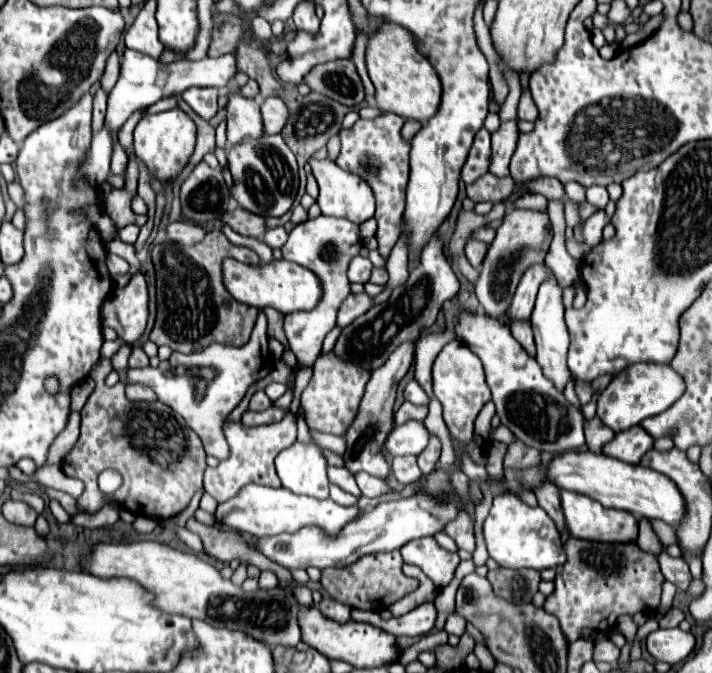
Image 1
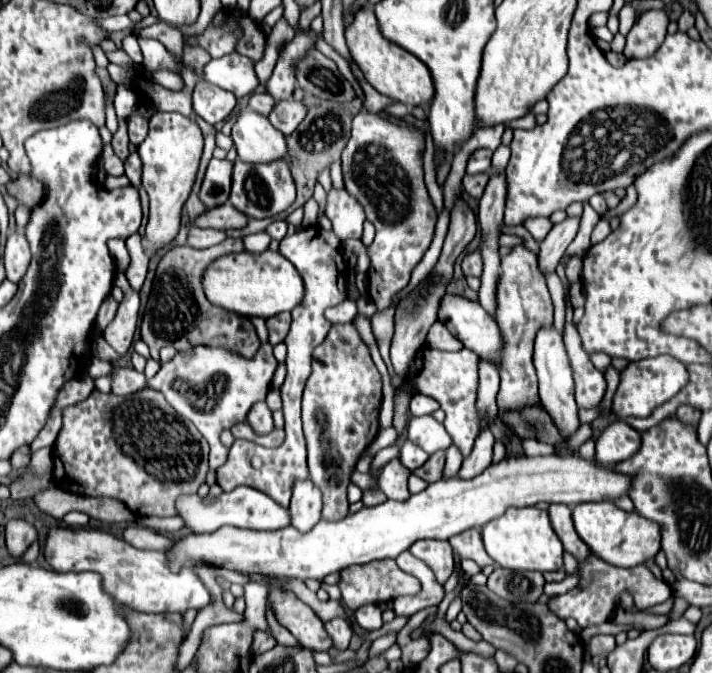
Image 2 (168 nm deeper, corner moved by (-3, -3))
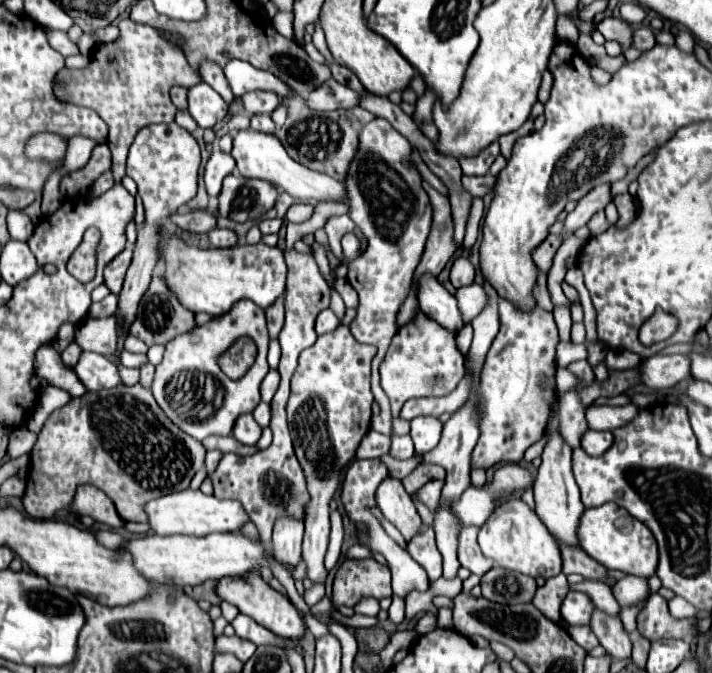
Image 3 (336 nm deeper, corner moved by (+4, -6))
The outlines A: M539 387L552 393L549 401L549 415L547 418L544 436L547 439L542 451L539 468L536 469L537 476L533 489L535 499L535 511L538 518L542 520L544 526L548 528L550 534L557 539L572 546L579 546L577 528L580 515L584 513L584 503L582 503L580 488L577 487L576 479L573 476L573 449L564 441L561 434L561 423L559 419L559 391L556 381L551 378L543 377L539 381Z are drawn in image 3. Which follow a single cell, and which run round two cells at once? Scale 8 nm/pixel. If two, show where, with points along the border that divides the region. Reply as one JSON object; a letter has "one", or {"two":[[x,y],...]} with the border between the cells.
{"A":"one"}

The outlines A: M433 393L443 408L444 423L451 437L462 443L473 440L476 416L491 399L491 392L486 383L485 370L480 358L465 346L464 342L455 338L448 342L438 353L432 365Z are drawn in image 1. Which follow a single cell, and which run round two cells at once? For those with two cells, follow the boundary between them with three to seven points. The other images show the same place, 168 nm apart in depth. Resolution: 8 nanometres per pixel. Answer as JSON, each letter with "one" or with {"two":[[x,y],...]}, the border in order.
{"A":"one"}

